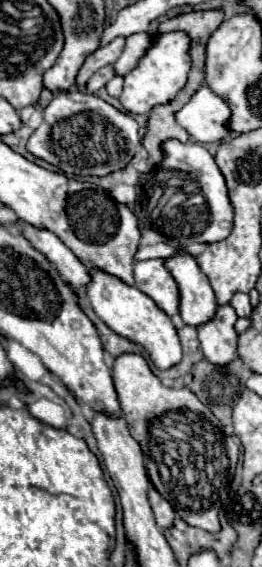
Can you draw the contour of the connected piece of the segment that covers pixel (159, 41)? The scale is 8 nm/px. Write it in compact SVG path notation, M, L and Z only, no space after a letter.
M172 31L172 33L158 33L152 37L152 45L138 61L136 69L132 69L124 77L124 91L120 95L122 107L132 115L144 115L152 111L156 105L170 103L178 91L186 85L190 73L190 37L186 31Z

